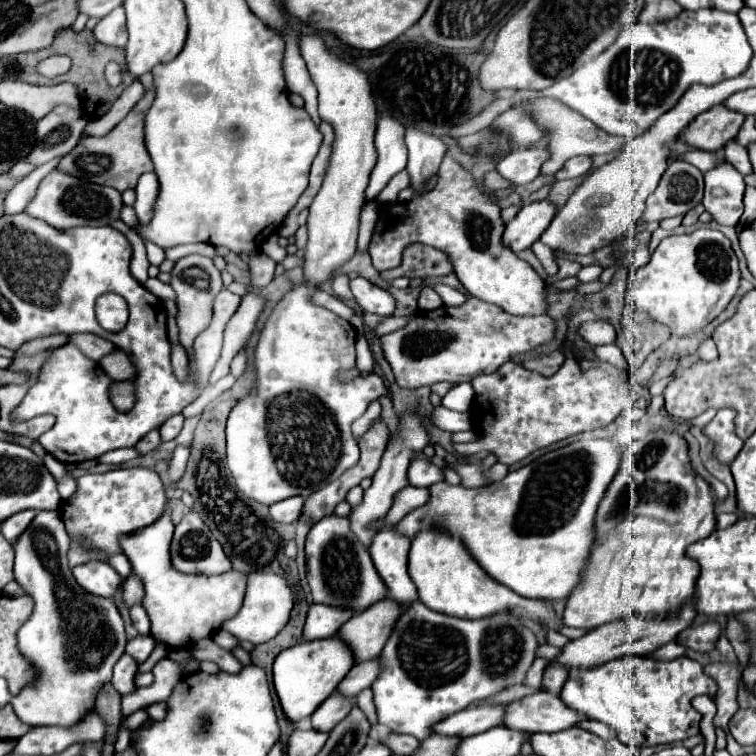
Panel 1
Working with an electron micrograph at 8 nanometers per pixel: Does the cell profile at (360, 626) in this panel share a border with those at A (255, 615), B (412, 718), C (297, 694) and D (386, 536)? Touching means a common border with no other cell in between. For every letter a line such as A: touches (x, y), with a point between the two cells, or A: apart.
A: apart
B: touches (390, 629)
C: touches (347, 647)
D: touches (393, 599)

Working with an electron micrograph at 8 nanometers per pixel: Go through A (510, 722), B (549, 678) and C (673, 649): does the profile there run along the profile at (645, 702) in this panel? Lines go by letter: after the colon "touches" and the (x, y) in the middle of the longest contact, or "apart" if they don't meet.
A: touches (570, 707)
B: touches (564, 683)
C: touches (664, 660)

